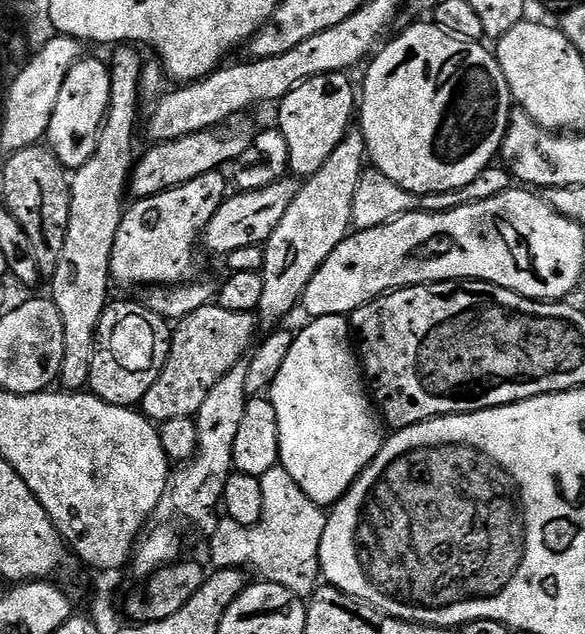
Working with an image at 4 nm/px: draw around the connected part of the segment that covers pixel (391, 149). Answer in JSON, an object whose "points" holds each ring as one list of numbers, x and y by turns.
{"points":[[432,24,409,26,394,42,388,42,386,41,376,51,375,57,368,63,370,66,369,71,365,74,365,87,362,90,360,87,359,90,359,129,365,137,368,161,379,172,383,172,383,176,387,176,387,180,395,180,395,184,399,184,399,188,407,188,407,192,418,196,458,190,471,184,471,180,475,180,475,176,479,176,479,172,486,170,500,155,501,145,509,127,509,115,515,106,513,95,509,93,509,85,503,76,503,68,499,68,497,63,496,53,490,47,488,50,481,42,468,42,466,38,457,38]]}

